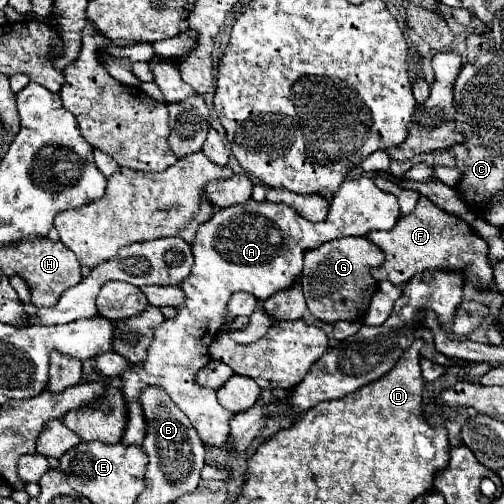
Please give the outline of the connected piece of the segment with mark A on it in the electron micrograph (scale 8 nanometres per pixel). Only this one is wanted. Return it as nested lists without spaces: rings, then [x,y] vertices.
[[[371,178],[345,180],[333,194],[329,204],[329,216],[323,222],[309,222],[291,206],[273,202],[249,200],[241,206],[229,206],[215,210],[209,222],[203,222],[191,242],[193,268],[191,274],[179,284],[185,300],[175,308],[177,316],[165,320],[155,328],[147,358],[143,364],[133,364],[131,370],[121,374],[121,392],[127,402],[127,426],[123,440],[129,444],[141,444],[145,438],[145,418],[141,418],[141,406],[137,406],[137,394],[143,386],[161,386],[173,398],[173,402],[187,414],[199,432],[201,440],[211,446],[225,444],[229,436],[231,412],[217,402],[215,390],[205,390],[193,382],[193,374],[201,370],[209,358],[209,344],[225,324],[225,306],[231,294],[247,290],[257,300],[265,300],[277,290],[289,288],[301,274],[303,256],[307,250],[343,236],[365,236],[371,230],[389,230],[399,220],[399,204],[393,194],[381,192]]]

